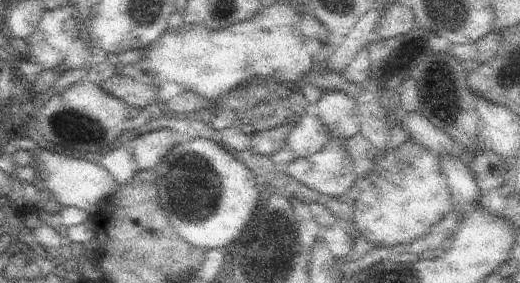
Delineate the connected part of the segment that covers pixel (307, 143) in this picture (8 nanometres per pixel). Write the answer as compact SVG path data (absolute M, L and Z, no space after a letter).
M306 113L296 119L286 135L286 149L296 159L306 159L320 153L322 147L332 139L332 131L320 121L316 113Z

